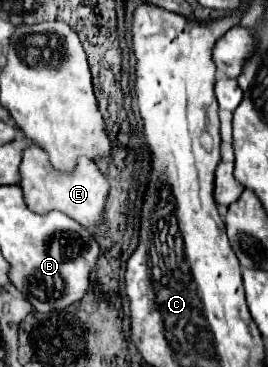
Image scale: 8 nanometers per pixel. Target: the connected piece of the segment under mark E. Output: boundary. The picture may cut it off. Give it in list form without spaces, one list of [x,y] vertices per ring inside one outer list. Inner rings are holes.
[[[28,145],[22,155],[20,187],[24,191],[24,201],[32,211],[48,213],[52,209],[58,209],[84,227],[92,227],[102,221],[108,197],[108,179],[98,171],[94,161],[90,161],[88,157],[80,157],[74,171],[62,173],[50,165],[48,155],[36,145]]]

